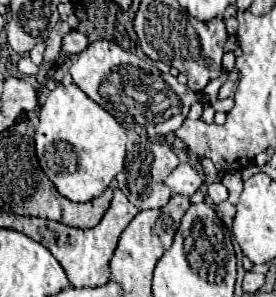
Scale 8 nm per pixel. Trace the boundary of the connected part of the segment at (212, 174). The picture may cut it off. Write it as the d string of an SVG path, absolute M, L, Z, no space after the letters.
M201 159L200 163L203 167L203 174L205 176L205 182L211 184L218 181L218 171L210 159Z

